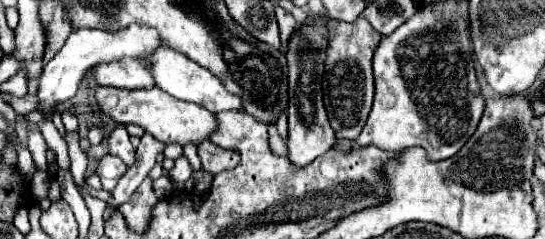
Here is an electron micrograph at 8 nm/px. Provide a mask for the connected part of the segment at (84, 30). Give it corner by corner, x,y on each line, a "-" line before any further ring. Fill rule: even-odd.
129,25
121,31
101,31
101,29
89,29
89,27
81,27
75,29
69,39
65,41
65,45
61,47
61,51
45,65
43,75
39,79
39,103
41,103
41,111
43,113
51,113
53,109
57,109
59,103
69,101
75,91
79,89
79,83
83,79
83,75
97,67
99,63
111,63
123,57
131,57
131,59
143,59
147,55
151,55
153,51
157,51
159,47
167,47
157,31
153,27
145,27
145,25

